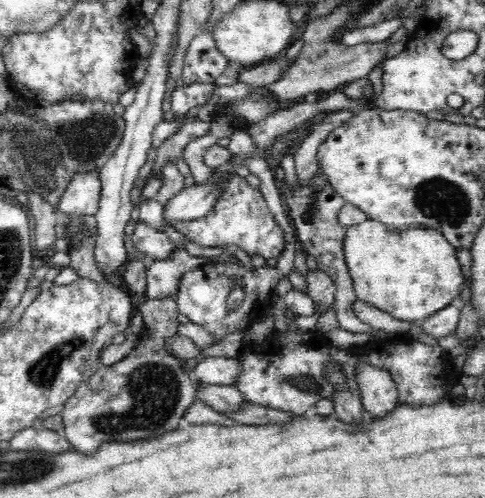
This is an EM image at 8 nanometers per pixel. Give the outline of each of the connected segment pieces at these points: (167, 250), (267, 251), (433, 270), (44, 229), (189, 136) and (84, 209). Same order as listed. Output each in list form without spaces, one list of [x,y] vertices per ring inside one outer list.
[[[142,222],[136,224],[136,230],[132,234],[132,242],[134,242],[136,250],[140,250],[148,256],[148,262],[168,260],[174,254],[174,250],[178,248],[164,232],[158,232],[156,228],[142,224]]]
[[[232,176],[224,188],[226,190],[224,190],[218,206],[214,206],[214,210],[210,214],[206,214],[204,218],[198,218],[198,220],[174,220],[172,226],[198,246],[218,248],[224,244],[234,244],[248,254],[258,254],[258,256],[266,258],[266,262],[270,258],[278,260],[280,252],[284,250],[286,238],[284,238],[284,230],[278,226],[274,214],[270,212],[268,202],[262,196],[262,190],[252,188],[252,184],[242,176]]]
[[[380,220],[350,226],[344,240],[346,266],[362,302],[392,314],[398,320],[422,324],[436,312],[460,300],[466,284],[458,248],[438,230],[396,230]]]
[[[30,194],[30,206],[28,210],[32,210],[32,214],[36,216],[36,238],[34,238],[34,248],[40,252],[56,252],[56,240],[58,240],[58,232],[56,232],[56,208],[52,208],[42,196],[38,194]]]
[[[214,82],[210,84],[192,84],[192,86],[186,86],[184,88],[176,88],[172,94],[170,94],[170,102],[168,102],[168,108],[174,110],[174,122],[180,122],[180,128],[176,130],[174,136],[170,136],[158,150],[158,160],[156,160],[156,166],[154,166],[154,174],[158,176],[164,166],[176,158],[180,160],[184,156],[184,150],[190,142],[206,136],[210,132],[210,126],[212,122],[202,122],[198,118],[188,118],[188,110],[190,108],[196,108],[196,106],[206,106],[210,100],[212,100],[212,94],[214,94],[216,86]]]
[[[100,172],[74,174],[72,182],[58,204],[60,214],[94,214],[100,210],[102,200],[102,180]]]

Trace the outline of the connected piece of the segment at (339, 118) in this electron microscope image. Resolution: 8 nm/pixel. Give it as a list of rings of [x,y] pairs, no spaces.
[[[336,110],[322,114],[314,118],[318,124],[312,126],[312,132],[308,132],[302,138],[302,144],[298,152],[294,152],[294,162],[296,162],[296,174],[298,174],[298,184],[300,186],[312,186],[316,174],[320,172],[318,168],[318,148],[328,140],[328,134],[342,126],[344,122],[350,122],[354,116],[354,110]]]

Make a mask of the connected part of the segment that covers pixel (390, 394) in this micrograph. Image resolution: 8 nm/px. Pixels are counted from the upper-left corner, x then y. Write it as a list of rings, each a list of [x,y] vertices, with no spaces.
[[[362,364],[358,382],[362,388],[362,404],[374,418],[382,420],[398,406],[400,390],[388,370]]]

